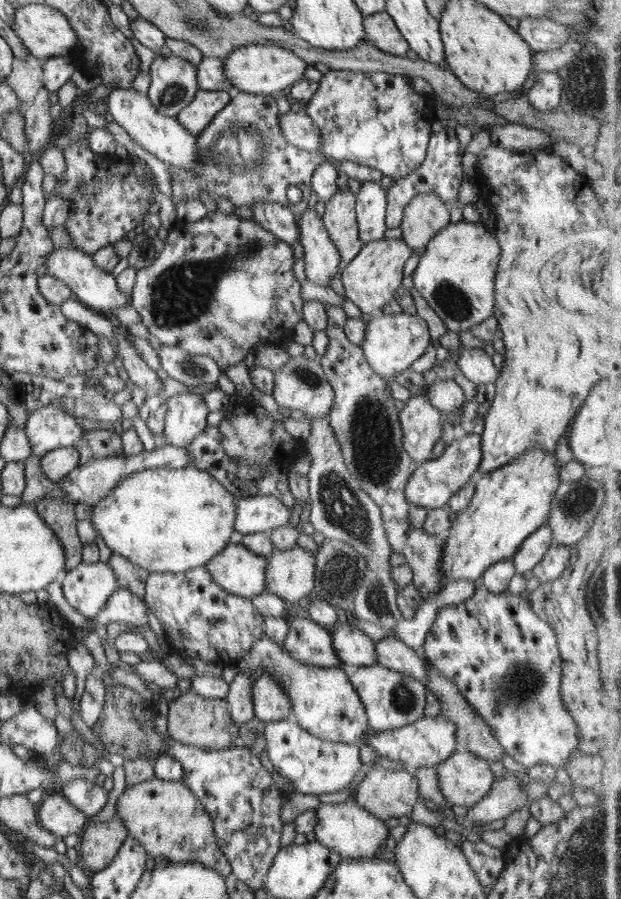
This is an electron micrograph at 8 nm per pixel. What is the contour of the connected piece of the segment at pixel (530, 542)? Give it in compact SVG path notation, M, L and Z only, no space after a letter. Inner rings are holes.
M546 523L522 542L512 558L516 573L523 574L526 570L533 570L536 563L542 560L549 547L553 545L552 533L552 527Z

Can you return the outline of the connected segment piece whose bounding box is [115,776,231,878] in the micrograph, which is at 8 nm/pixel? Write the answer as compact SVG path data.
M155 776L128 785L118 796L115 814L144 850L160 862L200 863L217 870L225 878L230 875L231 866L219 847L213 820L183 780L169 781Z

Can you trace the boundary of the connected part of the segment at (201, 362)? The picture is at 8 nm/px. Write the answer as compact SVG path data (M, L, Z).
M161 344L157 349L161 367L168 373L169 380L177 380L185 386L215 384L223 371L209 356L192 355L178 346Z

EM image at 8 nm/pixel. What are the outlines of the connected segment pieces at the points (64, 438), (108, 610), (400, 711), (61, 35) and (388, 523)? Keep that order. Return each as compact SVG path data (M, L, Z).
M47 405L28 413L24 432L32 455L44 456L56 448L73 447L84 435L82 426L58 406Z
M119 588L95 619L98 624L120 622L138 630L148 625L148 607L137 594Z
M377 663L350 670L349 680L365 706L371 731L392 731L425 716L427 688L403 672L390 670Z
M26 4L16 8L12 28L29 50L38 60L46 61L51 57L63 57L71 54L77 43L76 31L63 12L44 4Z
M325 304L327 312L327 332L329 343L327 351L321 357L321 369L327 376L331 387L335 391L334 403L330 408L328 422L332 428L336 441L348 468L348 471L359 482L360 487L379 506L384 533L388 537L388 544L394 553L404 555L405 567L413 572L411 583L416 587L422 601L432 600L443 589L443 570L441 569L442 547L444 547L444 535L430 536L424 529L415 529L409 521L409 512L412 504L408 502L405 495L406 483L412 474L418 469L418 464L406 453L402 443L402 430L400 427L400 412L396 409L395 399L392 394L386 394L386 381L368 364L366 355L361 345L351 343L344 332L344 325L347 321L346 313L342 306Z

